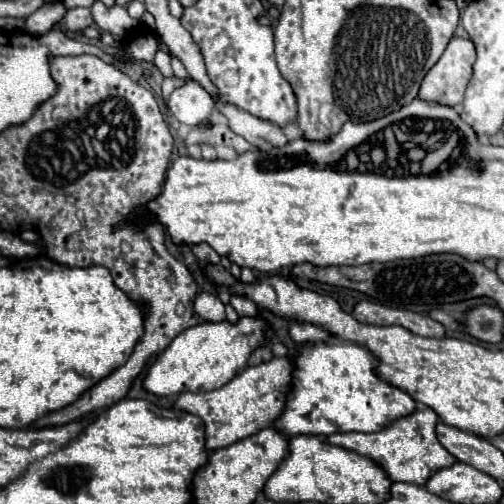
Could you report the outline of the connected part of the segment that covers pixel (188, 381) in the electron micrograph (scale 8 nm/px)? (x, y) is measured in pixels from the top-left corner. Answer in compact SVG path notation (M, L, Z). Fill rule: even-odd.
M241 317L235 325L229 321L199 323L197 327L177 335L177 339L173 339L173 343L169 343L169 347L155 359L147 377L143 379L143 389L157 397L179 395L185 391L213 391L229 383L229 379L233 379L239 369L247 367L249 355L265 343L265 323L261 319Z

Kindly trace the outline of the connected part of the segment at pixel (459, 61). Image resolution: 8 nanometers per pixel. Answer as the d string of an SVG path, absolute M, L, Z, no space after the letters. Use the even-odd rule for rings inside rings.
M453 37L441 59L425 75L419 99L445 107L457 107L463 101L465 87L471 79L475 51L471 39Z

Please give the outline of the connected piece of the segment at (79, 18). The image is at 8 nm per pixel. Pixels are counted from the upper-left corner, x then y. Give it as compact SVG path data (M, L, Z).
M77 7L77 9L69 9L63 19L53 27L57 31L65 31L65 33L79 33L85 27L93 25L93 17L89 15L89 9Z

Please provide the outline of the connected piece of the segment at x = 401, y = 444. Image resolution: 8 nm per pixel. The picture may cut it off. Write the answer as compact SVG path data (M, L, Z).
M421 409L393 421L391 425L375 433L333 433L327 435L323 441L371 459L387 473L391 481L407 481L407 483L423 485L433 473L455 463L453 455L449 455L449 451L445 451L445 447L441 447L441 443L437 441L435 425L437 425L435 411Z

